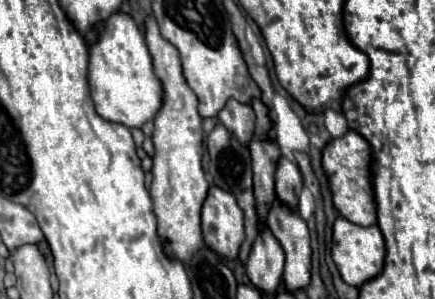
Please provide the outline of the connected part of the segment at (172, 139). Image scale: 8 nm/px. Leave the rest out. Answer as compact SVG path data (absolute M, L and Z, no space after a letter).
M153 17L145 21L145 29L147 29L145 41L153 57L153 71L163 87L163 105L155 115L155 131L153 131L155 155L153 155L151 199L159 221L159 235L167 239L167 253L179 261L189 261L191 255L203 245L201 205L209 189L209 183L205 181L201 167L203 119L197 111L197 97L183 79L177 49L161 37Z

